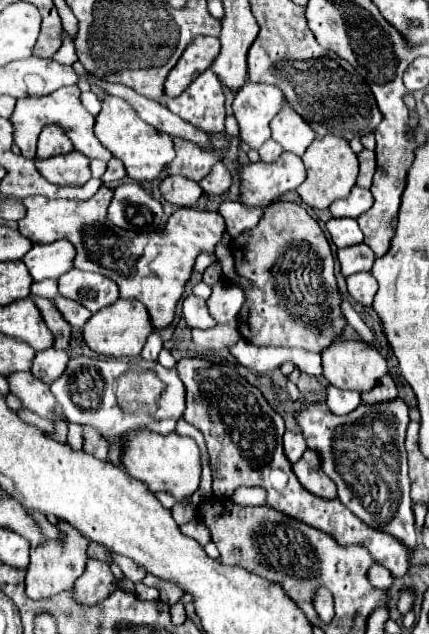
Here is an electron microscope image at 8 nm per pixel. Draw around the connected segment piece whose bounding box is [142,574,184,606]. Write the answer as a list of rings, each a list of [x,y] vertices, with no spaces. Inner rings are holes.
[[[148,574],[144,580],[142,580],[146,586],[152,586],[160,592],[160,602],[168,602],[168,606],[174,606],[178,602],[178,598],[184,594],[176,584],[172,582],[166,582],[166,580],[160,580],[152,574]]]

